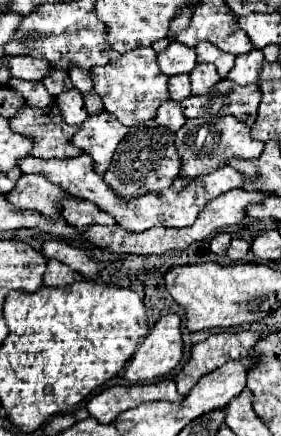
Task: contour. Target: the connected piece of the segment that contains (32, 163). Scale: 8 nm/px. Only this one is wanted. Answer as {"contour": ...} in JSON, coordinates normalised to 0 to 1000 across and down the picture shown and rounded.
{"contour":[[[292,353],[278,362],[235,362],[235,367],[206,367],[206,362],[149,367],[149,362],[93,358],[93,362],[64,367],[64,381],[78,385],[85,399],[142,399],[164,413],[178,413],[185,422],[206,422],[242,450],[335,463],[356,482],[406,495],[413,514],[456,532],[512,532],[541,518],[655,523],[655,518],[690,514],[705,505],[719,477],[747,459],[776,454],[783,445],[797,445],[811,436],[861,431],[868,422],[904,417],[904,408],[883,408],[861,394],[804,381],[804,385],[783,385],[776,394],[754,394],[747,404],[712,404],[712,408],[641,408],[633,404],[605,431],[569,436],[569,440],[527,440],[491,454],[434,454],[370,417],[370,399],[342,394],[335,367],[320,367],[320,358],[306,358],[306,353]]]}

